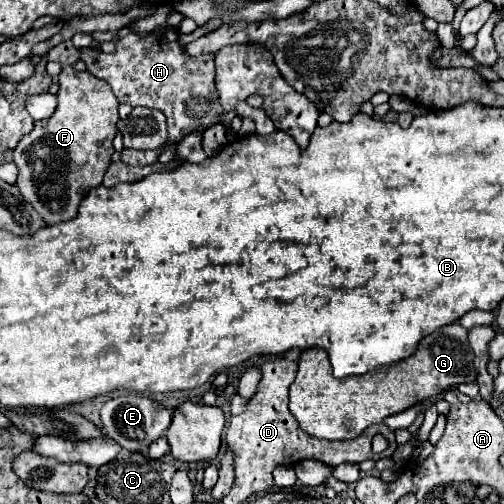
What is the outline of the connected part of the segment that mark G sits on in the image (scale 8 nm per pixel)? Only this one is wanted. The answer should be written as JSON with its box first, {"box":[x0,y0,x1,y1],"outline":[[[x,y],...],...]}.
{"box":[289,322,477,440],"outline":[[[457,322],[447,324],[439,330],[435,330],[433,334],[425,336],[419,342],[417,350],[407,360],[399,360],[397,364],[391,364],[391,366],[379,366],[367,374],[347,376],[341,380],[333,378],[331,364],[327,360],[327,352],[321,348],[309,348],[309,350],[301,352],[301,356],[299,356],[299,370],[289,388],[289,410],[295,416],[295,420],[299,422],[301,430],[307,432],[309,436],[327,438],[327,440],[351,440],[351,438],[359,436],[367,426],[381,424],[383,418],[397,414],[415,402],[433,398],[433,396],[445,392],[447,388],[455,388],[461,382],[473,382],[475,376],[477,376],[477,372],[473,368],[473,350],[467,346],[467,330]]]}

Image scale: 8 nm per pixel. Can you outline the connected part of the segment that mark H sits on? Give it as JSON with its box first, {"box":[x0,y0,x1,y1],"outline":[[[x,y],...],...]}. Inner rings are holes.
{"box":[79,26,223,142],"outline":[[[163,26],[145,36],[129,32],[125,38],[117,40],[113,54],[95,48],[79,48],[79,58],[85,62],[89,74],[111,84],[121,104],[161,110],[167,116],[169,142],[179,142],[193,130],[217,124],[223,114],[213,82],[213,54],[189,56],[185,44],[179,42],[177,28]]]}

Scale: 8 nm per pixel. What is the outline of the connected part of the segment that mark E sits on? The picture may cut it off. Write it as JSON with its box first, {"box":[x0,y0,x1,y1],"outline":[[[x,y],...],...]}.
{"box":[101,394,171,452],"outline":[[[121,394],[111,398],[101,408],[101,422],[111,440],[115,440],[121,448],[129,452],[143,452],[153,440],[161,438],[163,432],[171,424],[171,412],[161,404],[153,402],[151,398],[137,396],[137,394]]]}

